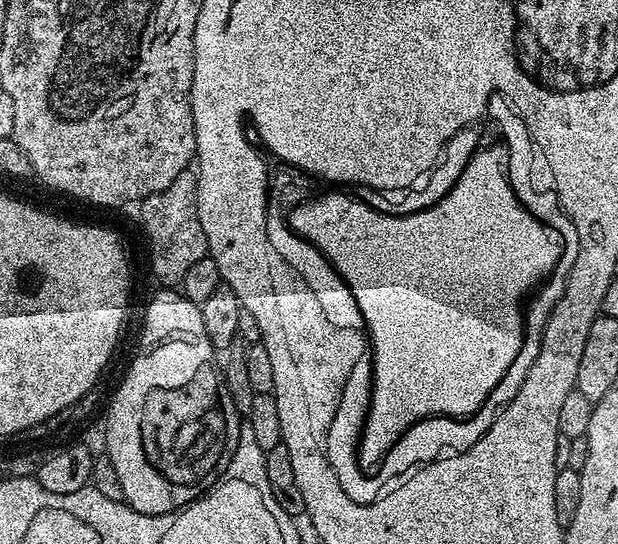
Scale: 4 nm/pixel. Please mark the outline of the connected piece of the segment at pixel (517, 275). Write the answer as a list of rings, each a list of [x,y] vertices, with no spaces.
[[[488,115],[483,134],[484,143],[480,143],[480,151],[476,151],[472,167],[464,171],[464,179],[456,183],[456,191],[452,191],[452,195],[448,195],[440,207],[432,207],[432,211],[427,211],[424,215],[405,219],[384,219],[384,215],[380,215],[380,219],[376,219],[372,211],[364,211],[364,207],[352,207],[352,215],[348,215],[348,227],[344,227],[344,219],[340,219],[340,215],[336,215],[336,223],[320,219],[320,211],[312,211],[312,215],[304,211],[304,215],[296,215],[296,219],[292,219],[292,223],[296,223],[296,227],[308,235],[308,239],[316,239],[316,243],[320,243],[320,247],[324,247],[324,251],[336,259],[336,267],[348,275],[348,283],[352,283],[352,291],[356,291],[356,299],[360,299],[360,307],[364,307],[364,315],[368,315],[368,323],[372,323],[372,335],[376,335],[376,363],[380,363],[380,367],[376,367],[376,407],[372,407],[372,423],[368,423],[368,439],[364,439],[364,470],[368,471],[368,475],[336,475],[342,489],[346,489],[349,497],[359,503],[373,503],[385,494],[389,484],[407,476],[413,469],[431,463],[445,453],[465,451],[481,439],[486,429],[490,429],[496,414],[518,393],[534,357],[538,357],[540,338],[544,335],[548,314],[559,299],[555,295],[544,295],[544,291],[548,291],[548,283],[552,283],[549,275],[557,275],[555,269],[566,261],[564,231],[560,231],[558,239],[556,233],[540,227],[518,207],[522,198],[513,183],[514,150],[501,119],[496,115]]]

